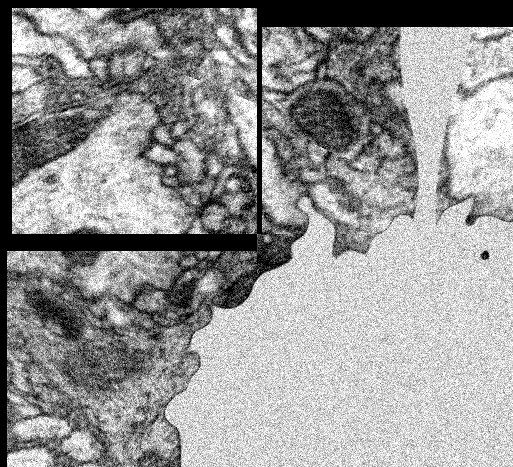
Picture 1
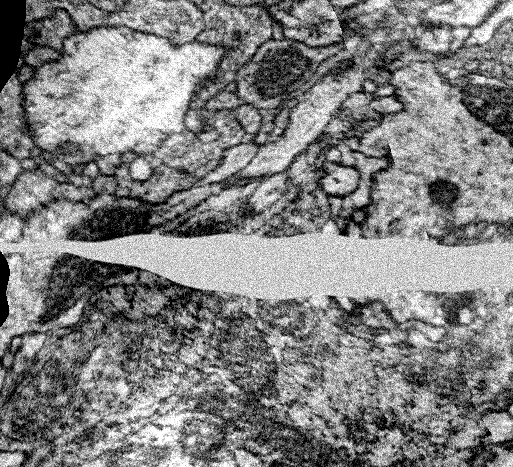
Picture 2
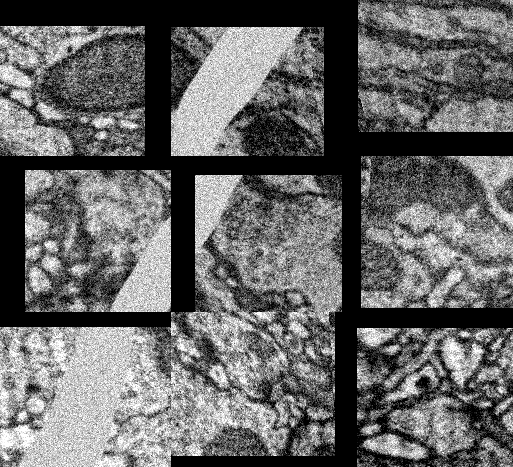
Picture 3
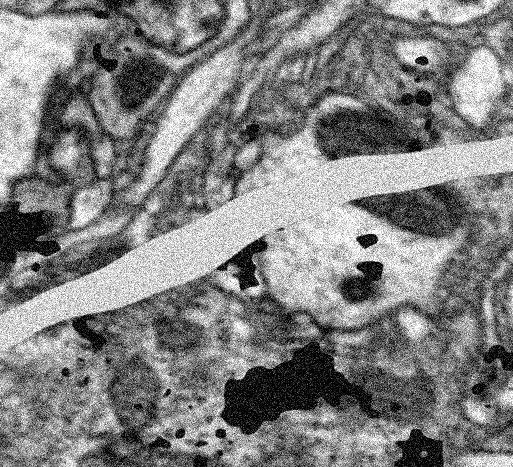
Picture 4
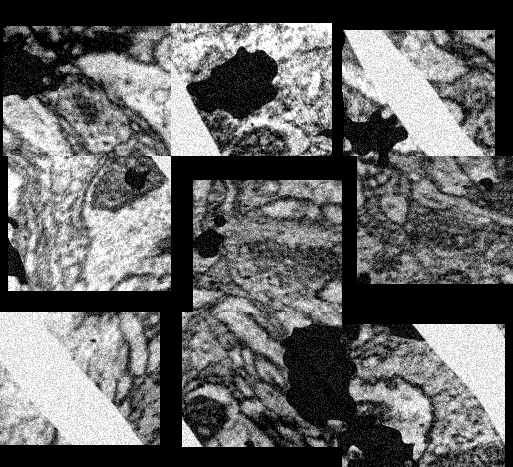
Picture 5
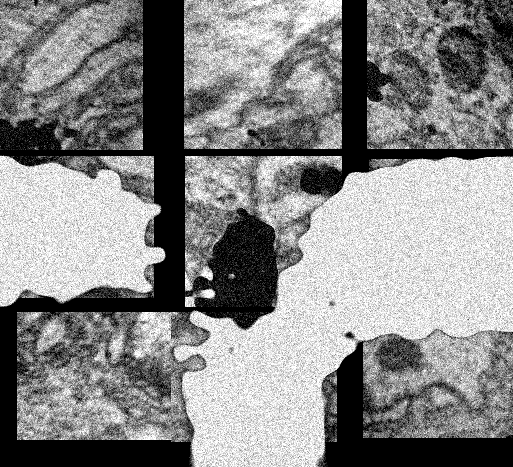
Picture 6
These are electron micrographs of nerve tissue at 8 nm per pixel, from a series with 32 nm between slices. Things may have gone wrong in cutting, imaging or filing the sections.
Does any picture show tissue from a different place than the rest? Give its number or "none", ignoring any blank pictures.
3

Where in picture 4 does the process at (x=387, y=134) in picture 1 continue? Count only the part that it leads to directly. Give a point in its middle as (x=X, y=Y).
(x=77, y=109)

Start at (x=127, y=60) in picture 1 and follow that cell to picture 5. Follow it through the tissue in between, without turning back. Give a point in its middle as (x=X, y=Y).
(x=269, y=374)

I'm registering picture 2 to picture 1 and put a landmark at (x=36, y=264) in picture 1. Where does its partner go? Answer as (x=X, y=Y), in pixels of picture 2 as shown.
(x=480, y=210)

